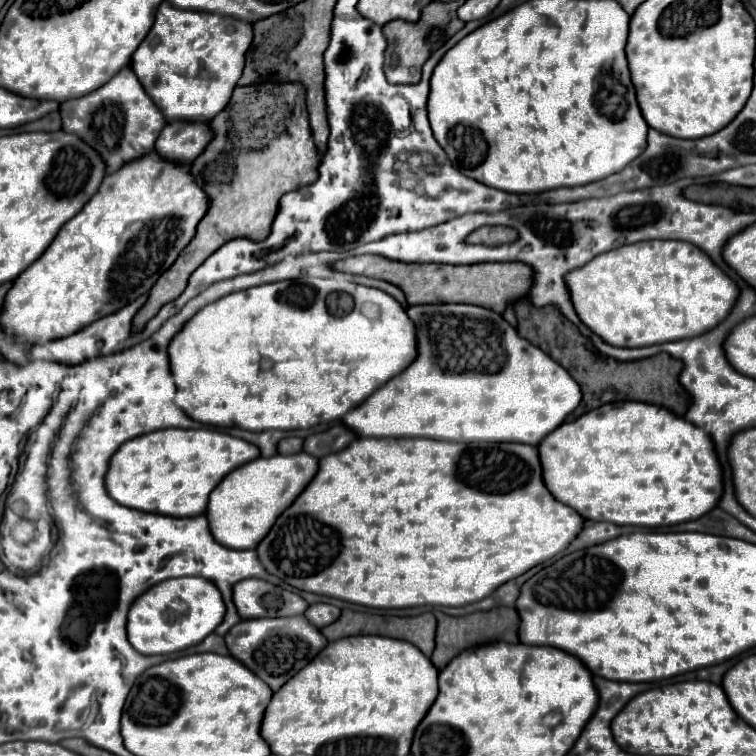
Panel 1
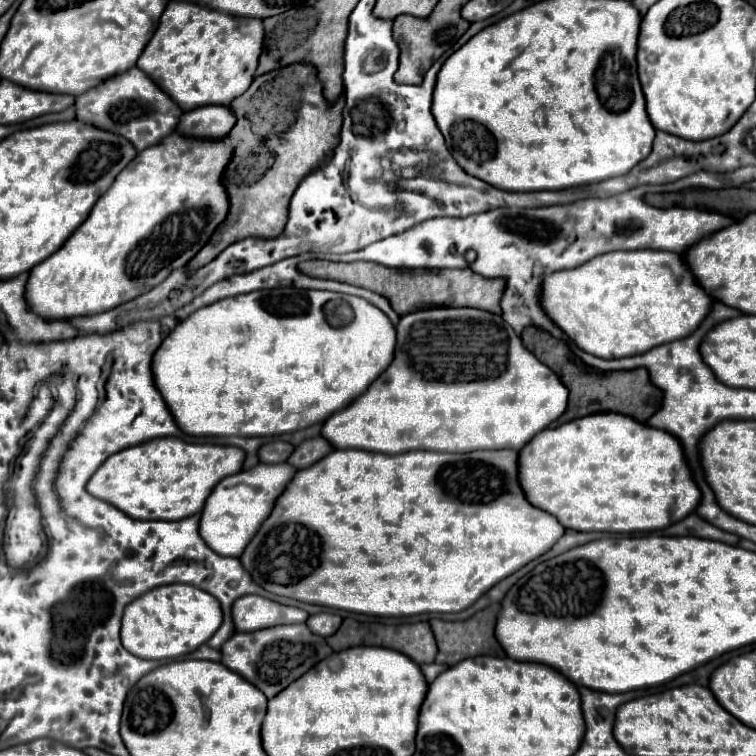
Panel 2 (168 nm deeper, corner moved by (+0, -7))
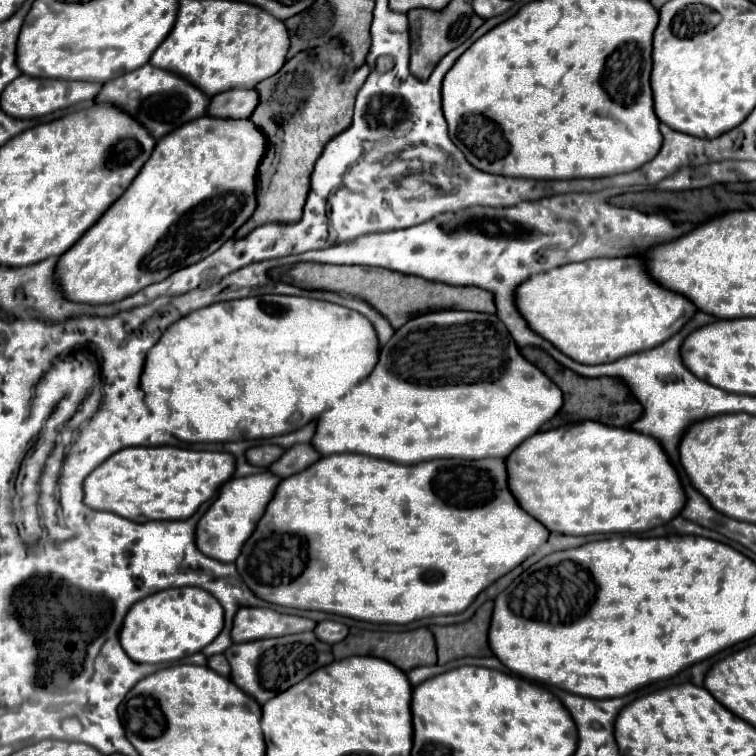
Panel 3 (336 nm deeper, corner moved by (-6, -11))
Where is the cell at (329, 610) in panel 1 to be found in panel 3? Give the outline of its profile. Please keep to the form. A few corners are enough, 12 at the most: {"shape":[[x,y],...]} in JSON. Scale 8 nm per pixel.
{"shape":[[324,620],[314,628],[318,640],[336,644],[346,638],[342,622]]}

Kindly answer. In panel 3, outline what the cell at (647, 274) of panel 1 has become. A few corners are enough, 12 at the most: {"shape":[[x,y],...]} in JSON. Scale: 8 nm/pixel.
{"shape":[[636,256],[516,288],[536,334],[580,364],[650,350],[696,312]]}

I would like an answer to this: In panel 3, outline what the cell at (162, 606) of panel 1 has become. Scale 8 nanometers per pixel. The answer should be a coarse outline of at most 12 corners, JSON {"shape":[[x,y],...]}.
{"shape":[[200,588],[136,602],[120,644],[134,662],[176,662],[224,626]]}

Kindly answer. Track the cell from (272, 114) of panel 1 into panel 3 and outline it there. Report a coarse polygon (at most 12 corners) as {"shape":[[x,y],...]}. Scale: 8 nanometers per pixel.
{"shape":[[340,38],[256,86],[258,208],[236,232],[302,218],[314,164],[370,72]]}

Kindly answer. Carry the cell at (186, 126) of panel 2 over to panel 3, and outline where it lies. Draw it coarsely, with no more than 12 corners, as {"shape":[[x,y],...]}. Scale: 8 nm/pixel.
{"shape":[[254,88],[212,96],[208,114],[248,118],[256,108]]}

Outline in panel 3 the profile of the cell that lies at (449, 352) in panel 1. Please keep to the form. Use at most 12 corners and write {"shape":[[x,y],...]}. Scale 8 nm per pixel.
{"shape":[[428,312],[322,456],[508,456],[562,406],[494,314]]}

